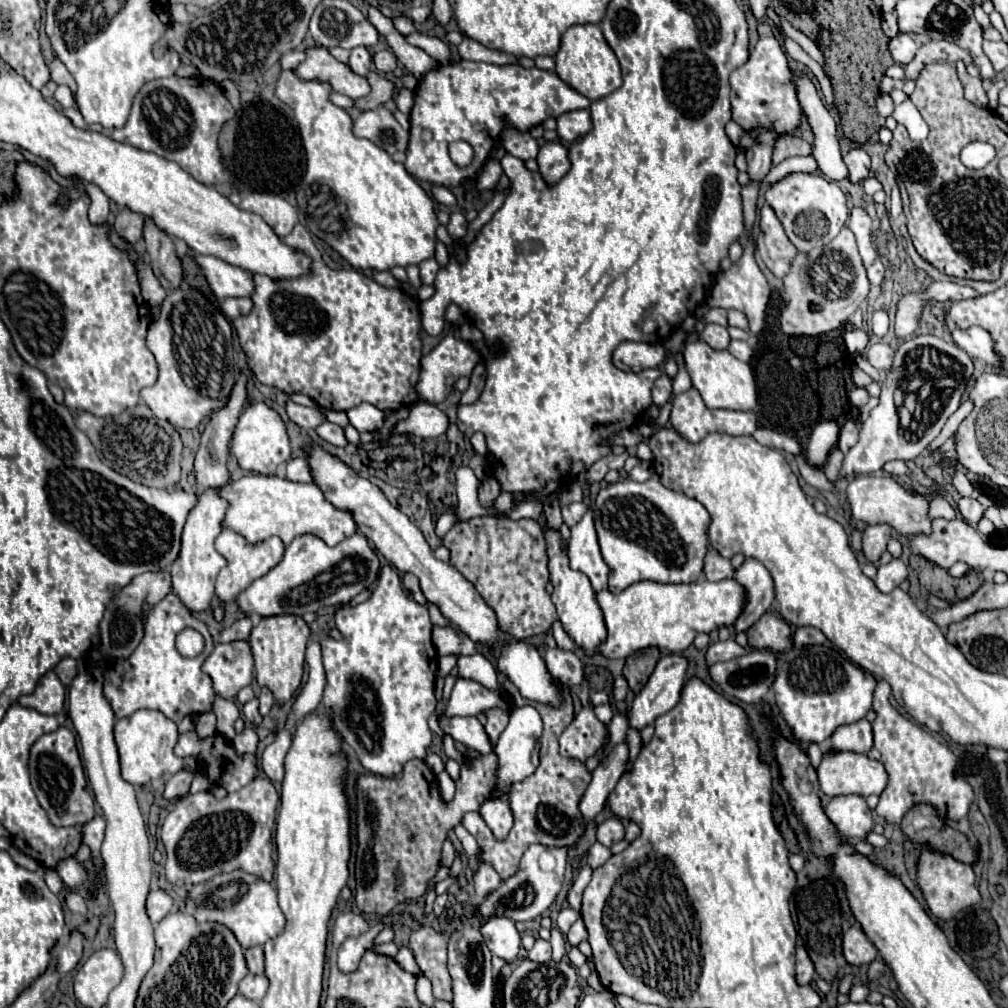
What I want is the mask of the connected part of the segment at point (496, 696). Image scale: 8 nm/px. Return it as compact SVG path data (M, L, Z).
M458 678L452 690L452 696L446 704L448 716L478 716L490 708L508 710L508 700L500 690L488 690L474 680Z

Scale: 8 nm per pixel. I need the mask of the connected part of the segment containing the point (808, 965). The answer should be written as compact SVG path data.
M804 946L796 948L796 982L798 984L810 984L814 978L814 964L808 958Z

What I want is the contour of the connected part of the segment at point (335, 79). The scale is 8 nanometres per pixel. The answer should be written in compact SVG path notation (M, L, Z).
M310 48L306 60L296 68L296 74L304 80L326 80L334 92L346 94L354 100L370 92L370 84L364 76L352 72L348 64L338 62L326 48Z

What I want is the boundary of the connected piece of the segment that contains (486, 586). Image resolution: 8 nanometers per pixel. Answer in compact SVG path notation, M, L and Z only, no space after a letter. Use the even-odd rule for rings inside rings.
M470 518L458 522L442 544L450 550L450 564L476 586L484 602L496 612L500 628L514 640L544 634L556 620L556 608L546 592L548 556L542 528L534 520Z

